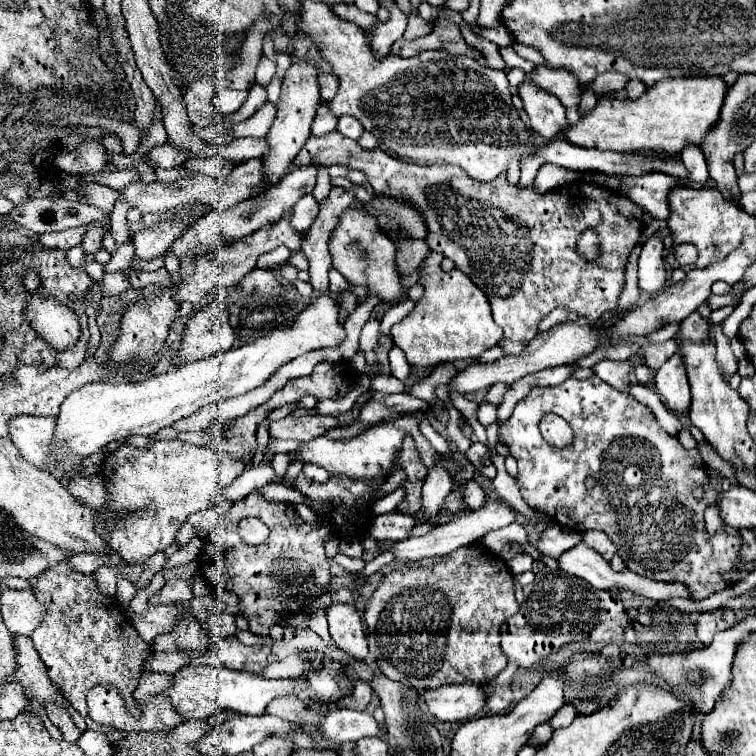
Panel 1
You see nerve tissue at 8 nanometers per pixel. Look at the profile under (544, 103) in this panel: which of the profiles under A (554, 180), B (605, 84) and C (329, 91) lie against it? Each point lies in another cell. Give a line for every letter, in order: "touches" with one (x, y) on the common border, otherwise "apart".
A: apart
B: apart
C: apart

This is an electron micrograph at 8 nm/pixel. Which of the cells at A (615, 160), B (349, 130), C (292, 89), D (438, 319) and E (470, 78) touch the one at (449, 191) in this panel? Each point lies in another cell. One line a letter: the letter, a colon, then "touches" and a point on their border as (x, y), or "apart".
A: touches (523, 187)
B: touches (345, 136)
C: touches (296, 154)
D: touches (487, 300)
E: touches (440, 165)

